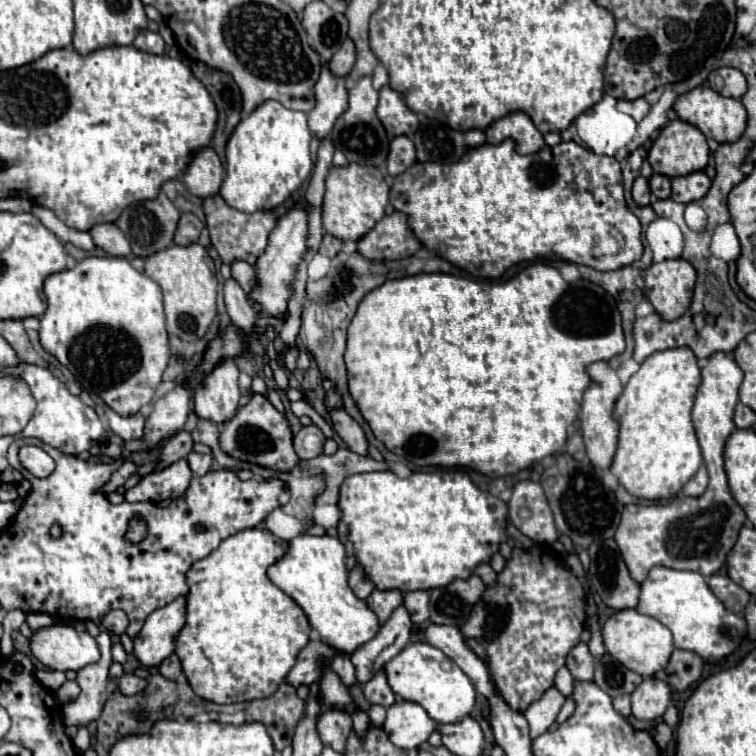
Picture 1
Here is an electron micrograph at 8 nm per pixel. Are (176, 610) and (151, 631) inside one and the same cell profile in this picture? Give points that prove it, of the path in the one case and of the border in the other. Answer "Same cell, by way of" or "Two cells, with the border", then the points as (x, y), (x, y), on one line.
Same cell, by way of (169, 628)

